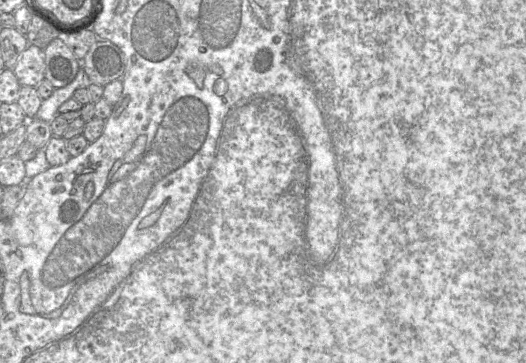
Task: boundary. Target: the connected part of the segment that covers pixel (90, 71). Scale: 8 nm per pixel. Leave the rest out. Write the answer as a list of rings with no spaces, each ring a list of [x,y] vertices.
[[[97,39],[81,62],[88,83],[106,86],[114,80],[121,80],[125,71],[125,57],[120,48],[109,40]]]

